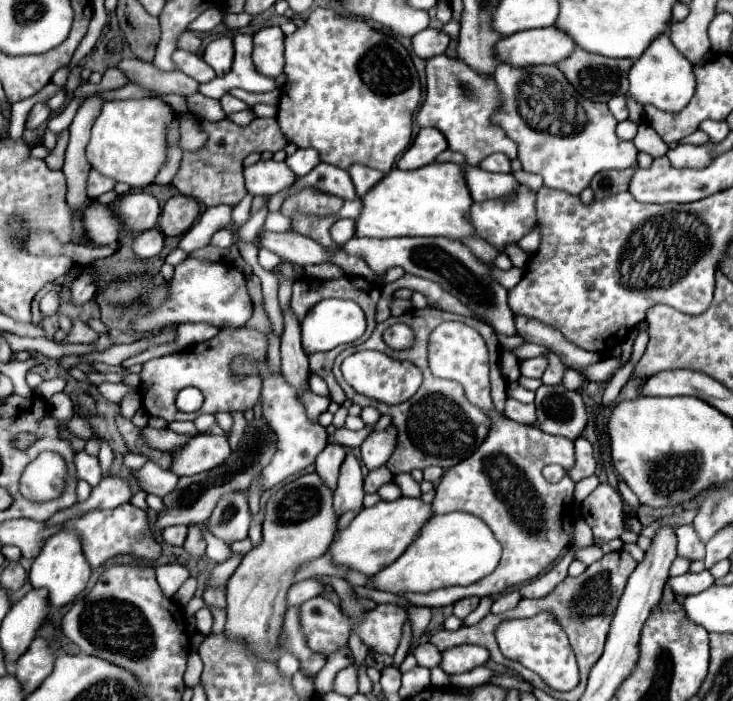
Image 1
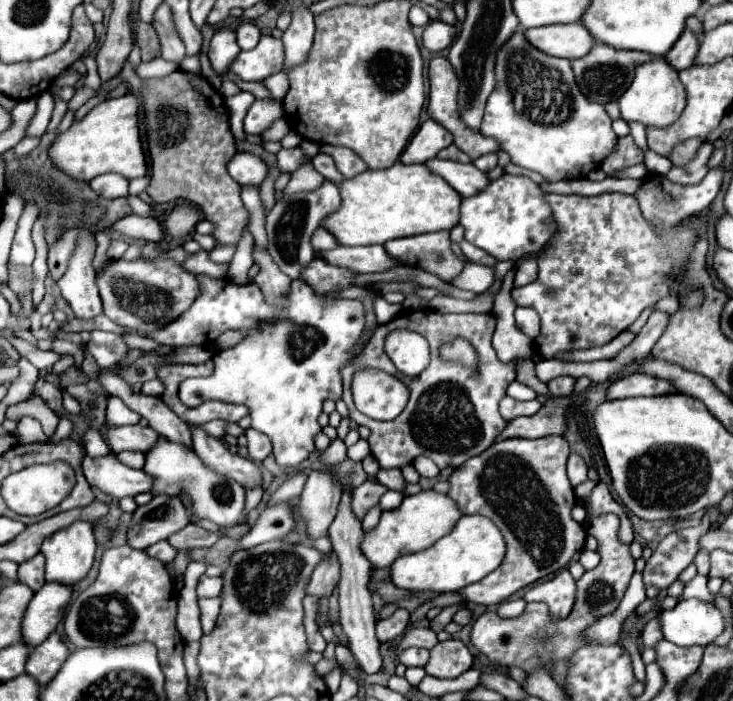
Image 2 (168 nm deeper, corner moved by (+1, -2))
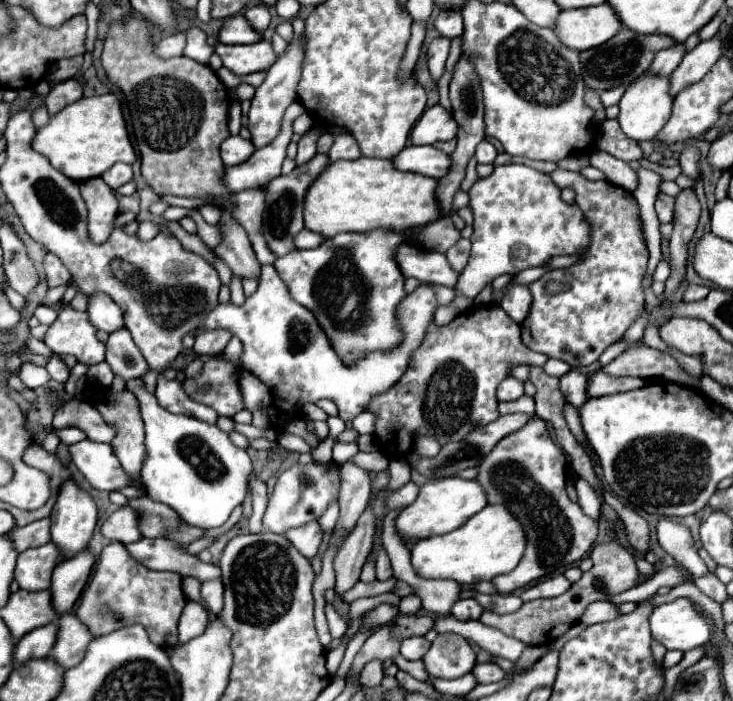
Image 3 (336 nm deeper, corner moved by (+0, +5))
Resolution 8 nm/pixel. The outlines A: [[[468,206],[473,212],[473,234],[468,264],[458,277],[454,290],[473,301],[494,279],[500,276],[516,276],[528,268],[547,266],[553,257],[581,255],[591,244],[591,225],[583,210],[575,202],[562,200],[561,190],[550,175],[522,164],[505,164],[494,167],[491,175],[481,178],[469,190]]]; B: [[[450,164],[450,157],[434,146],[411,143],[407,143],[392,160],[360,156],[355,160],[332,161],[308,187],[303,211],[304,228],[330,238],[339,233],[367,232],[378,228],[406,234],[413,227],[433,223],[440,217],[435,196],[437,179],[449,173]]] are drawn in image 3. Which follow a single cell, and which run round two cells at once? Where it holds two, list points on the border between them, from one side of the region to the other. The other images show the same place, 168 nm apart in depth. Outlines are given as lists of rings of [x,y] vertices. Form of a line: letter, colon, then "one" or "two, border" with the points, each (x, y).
A: one
B: two, border (392, 160), (391, 163), (402, 171), (419, 172), (436, 179)

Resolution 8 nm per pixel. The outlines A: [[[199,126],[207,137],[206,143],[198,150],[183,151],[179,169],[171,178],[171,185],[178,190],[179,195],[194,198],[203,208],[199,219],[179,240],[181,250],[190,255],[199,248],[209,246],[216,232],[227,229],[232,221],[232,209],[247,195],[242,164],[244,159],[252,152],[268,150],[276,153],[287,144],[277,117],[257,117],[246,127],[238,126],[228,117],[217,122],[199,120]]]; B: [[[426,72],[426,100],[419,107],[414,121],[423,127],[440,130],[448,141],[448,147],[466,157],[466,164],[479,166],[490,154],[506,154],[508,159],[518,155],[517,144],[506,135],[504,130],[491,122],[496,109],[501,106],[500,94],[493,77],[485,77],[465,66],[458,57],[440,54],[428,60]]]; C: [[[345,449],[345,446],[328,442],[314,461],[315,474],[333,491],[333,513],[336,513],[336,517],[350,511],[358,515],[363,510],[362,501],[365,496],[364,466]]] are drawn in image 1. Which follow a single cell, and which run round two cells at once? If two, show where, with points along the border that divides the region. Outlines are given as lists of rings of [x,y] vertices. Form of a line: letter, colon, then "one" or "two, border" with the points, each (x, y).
A: two, border (203, 208), (205, 206), (221, 204), (233, 208)
B: one
C: two, border (347, 453), (339, 467), (334, 491)

